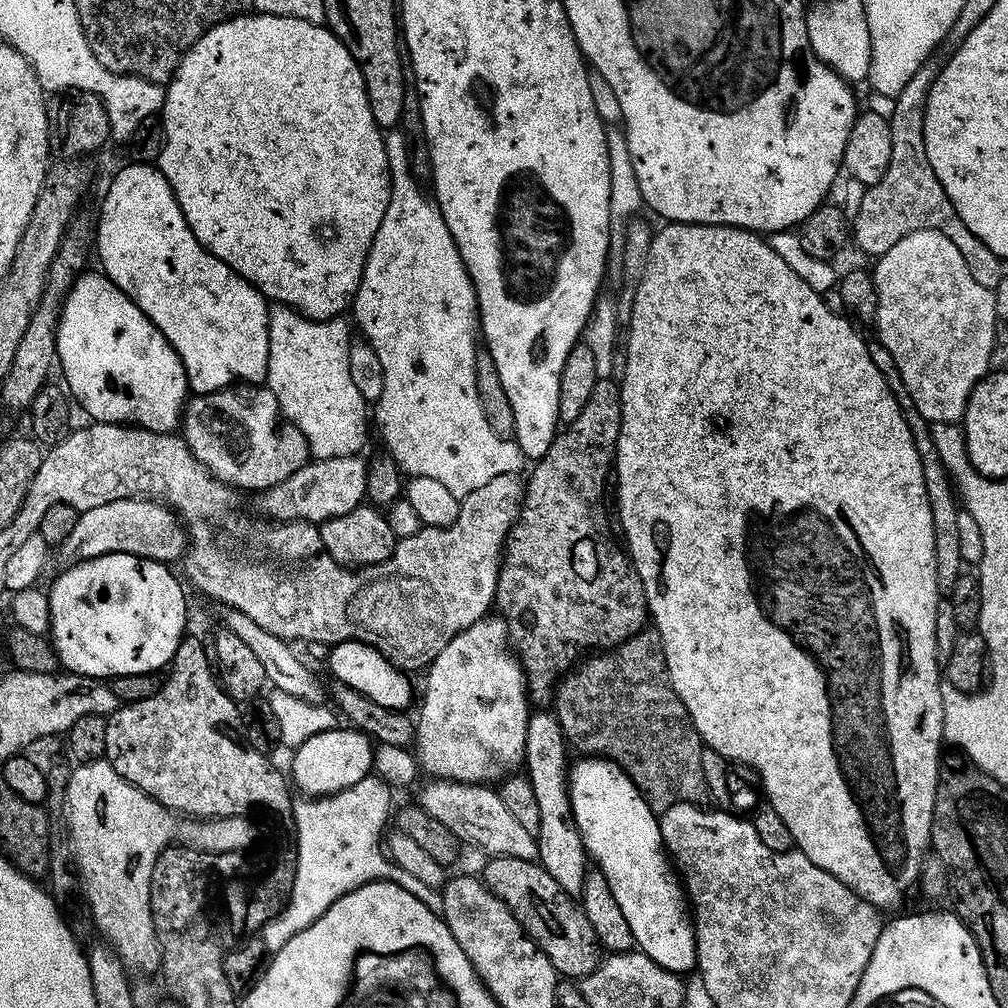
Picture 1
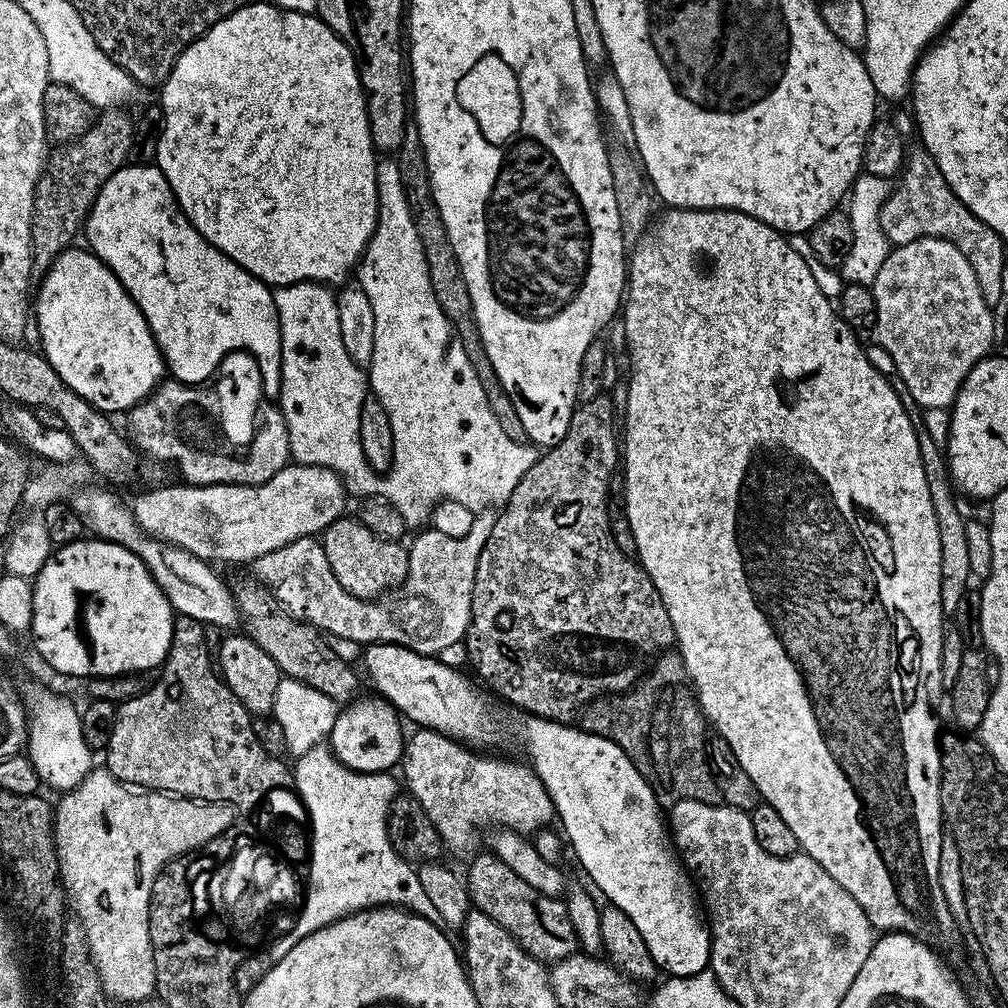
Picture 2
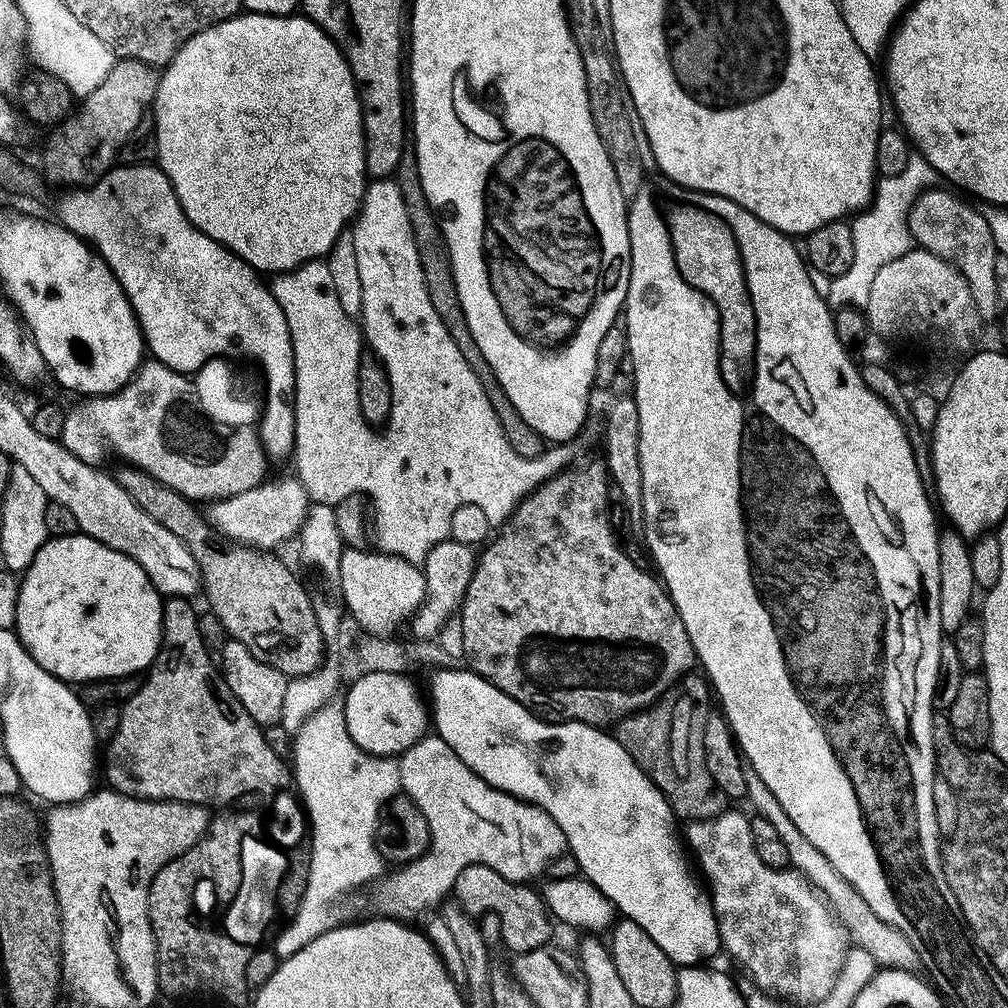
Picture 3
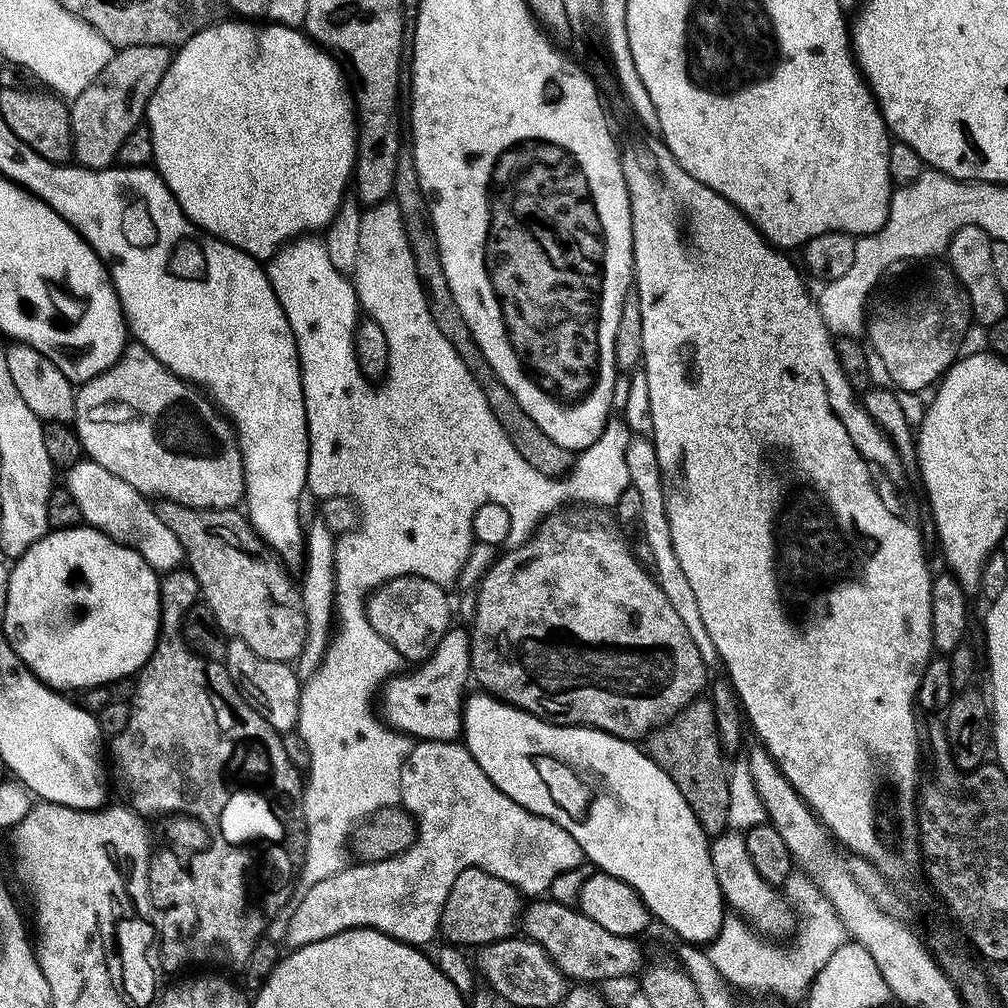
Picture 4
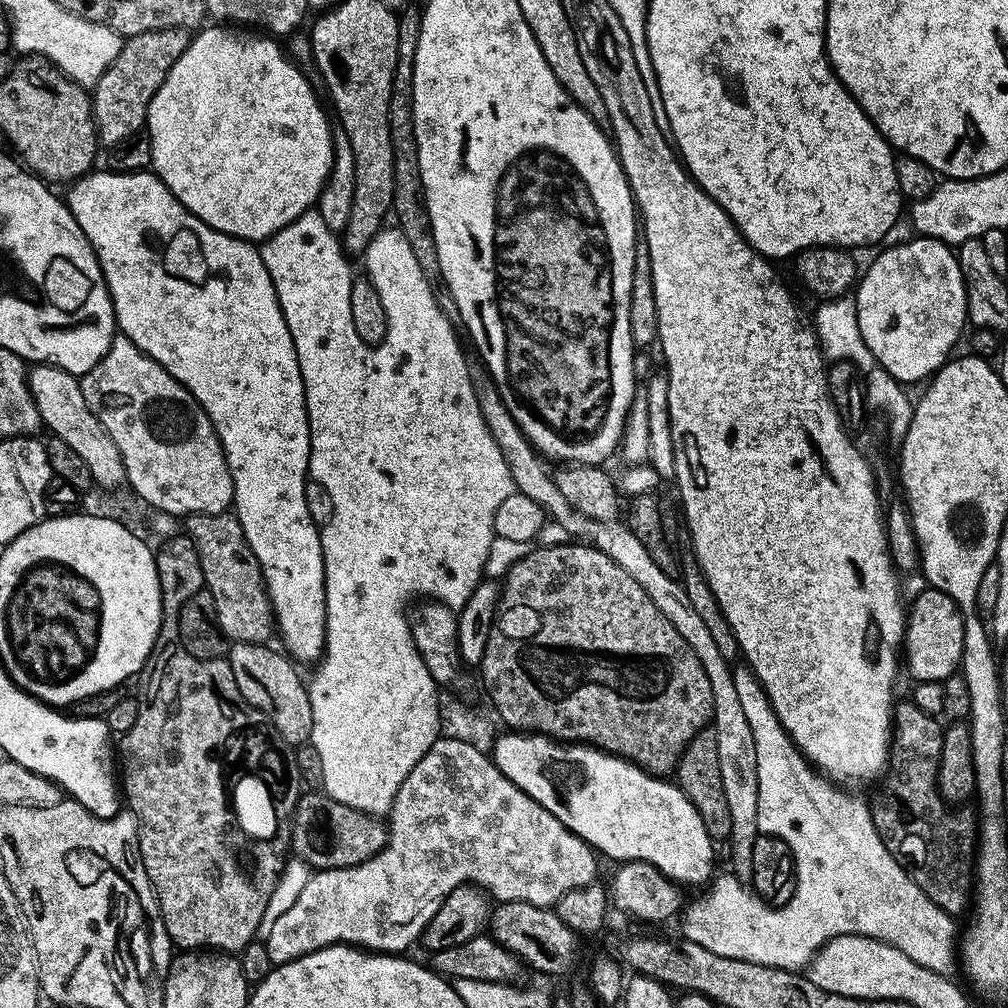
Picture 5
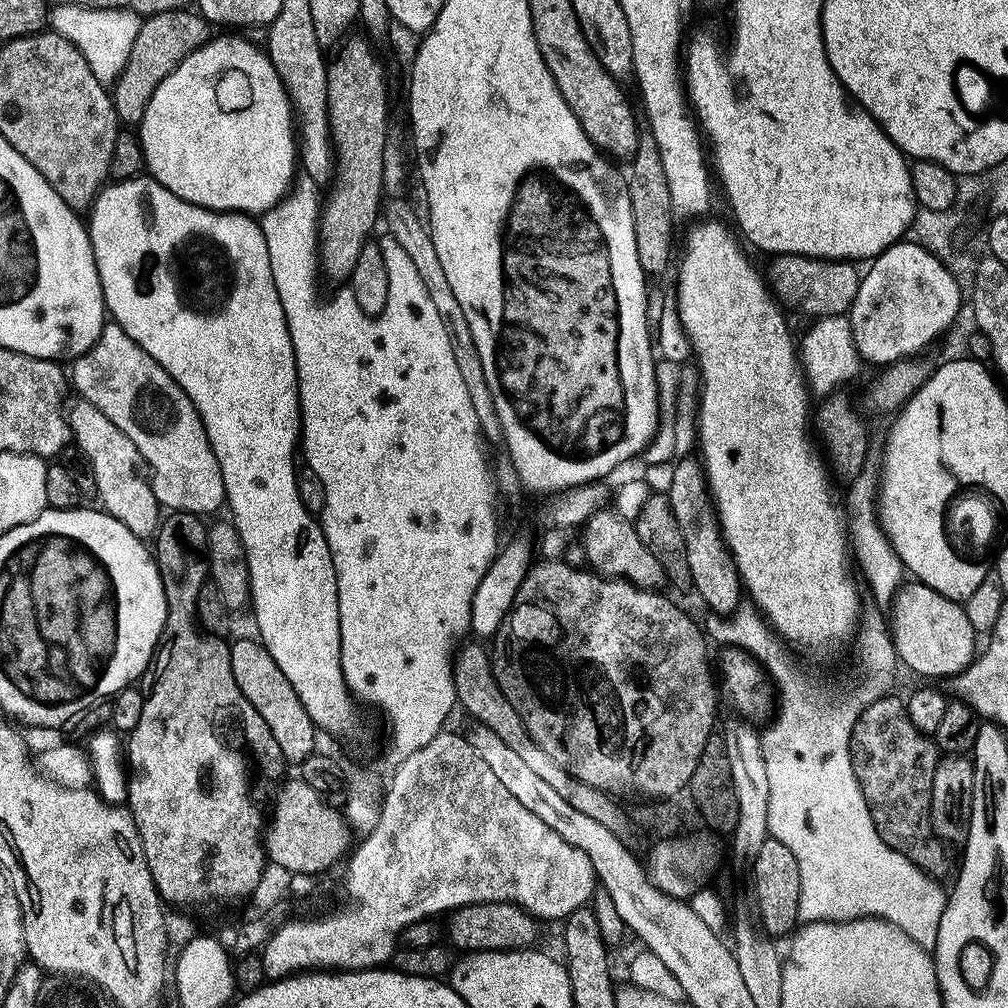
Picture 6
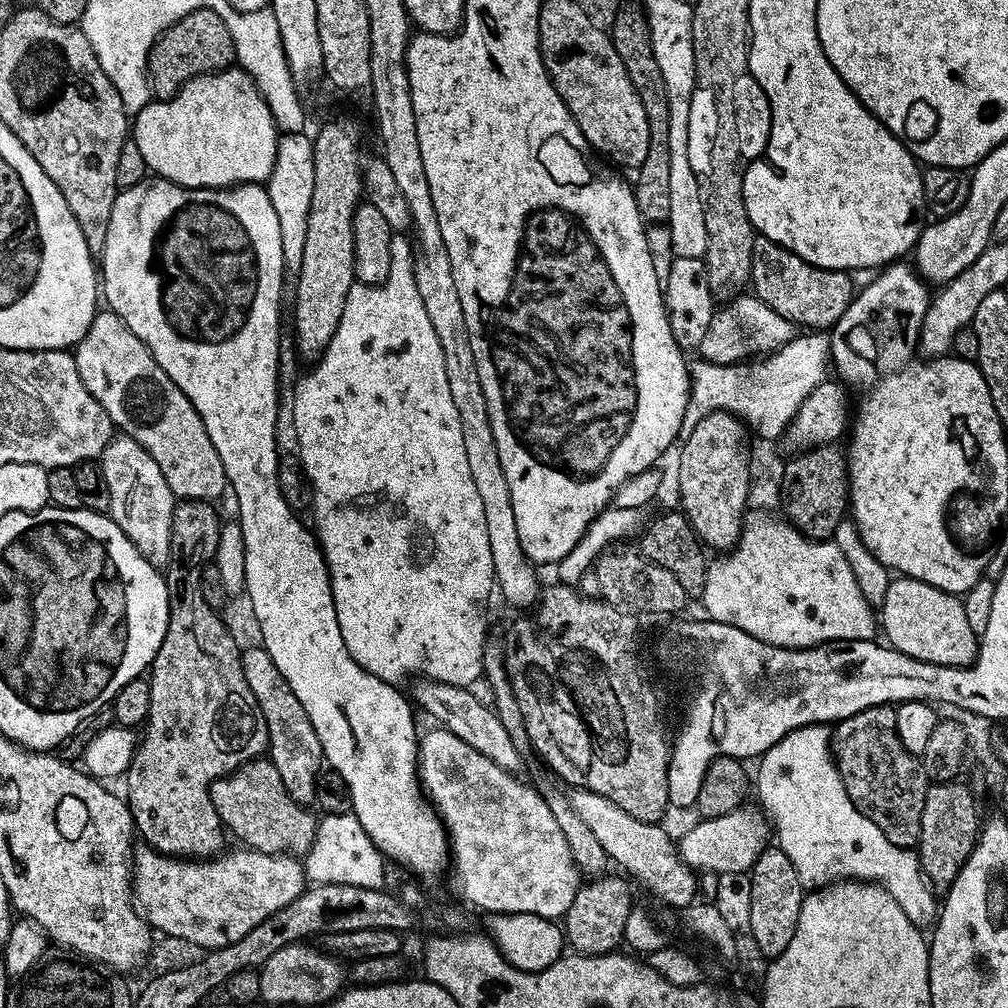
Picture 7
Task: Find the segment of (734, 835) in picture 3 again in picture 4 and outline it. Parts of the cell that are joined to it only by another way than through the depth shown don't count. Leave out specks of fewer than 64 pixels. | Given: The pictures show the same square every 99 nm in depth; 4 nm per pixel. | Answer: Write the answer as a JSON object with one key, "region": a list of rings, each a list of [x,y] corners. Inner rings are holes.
{"region":[[[725,830],[711,841],[714,872],[721,886],[727,907],[738,913],[757,933],[768,938],[787,937],[794,928],[794,908],[784,901],[779,887],[768,884],[758,870],[754,870],[754,862],[750,862],[750,850],[746,850],[743,835],[736,830]]]}

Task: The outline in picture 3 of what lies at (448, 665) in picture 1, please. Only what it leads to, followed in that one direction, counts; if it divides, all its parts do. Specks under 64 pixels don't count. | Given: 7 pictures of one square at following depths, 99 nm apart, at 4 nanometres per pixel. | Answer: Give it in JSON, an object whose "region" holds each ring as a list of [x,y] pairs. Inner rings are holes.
{"region":[[[429,734],[419,740],[414,746],[410,746],[399,757],[400,787],[403,795],[408,796],[422,810],[426,822],[430,826],[430,842],[428,848],[416,860],[408,864],[399,865],[395,870],[389,871],[375,885],[376,908],[381,917],[412,922],[415,916],[423,914],[427,908],[439,905],[445,899],[444,895],[451,893],[456,886],[458,874],[466,866],[481,864],[490,866],[490,870],[498,870],[502,878],[532,882],[535,876],[544,876],[548,871],[548,864],[554,862],[554,858],[565,855],[568,843],[554,818],[546,814],[536,804],[528,804],[525,800],[519,800],[517,796],[506,794],[494,786],[487,784],[442,738],[435,734]]]}

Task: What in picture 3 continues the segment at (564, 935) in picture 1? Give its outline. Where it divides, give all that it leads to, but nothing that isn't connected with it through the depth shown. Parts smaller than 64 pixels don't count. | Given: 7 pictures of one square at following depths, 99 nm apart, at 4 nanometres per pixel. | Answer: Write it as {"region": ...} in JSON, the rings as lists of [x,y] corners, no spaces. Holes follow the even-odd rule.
{"region":[[[466,866],[456,879],[454,900],[462,910],[466,910],[466,914],[474,918],[486,915],[497,917],[501,926],[502,944],[512,954],[532,951],[547,945],[553,939],[551,936],[554,920],[548,907],[544,905],[543,895],[537,889],[535,892],[527,883],[502,878],[502,874],[498,874],[498,870],[490,870],[490,866]]]}

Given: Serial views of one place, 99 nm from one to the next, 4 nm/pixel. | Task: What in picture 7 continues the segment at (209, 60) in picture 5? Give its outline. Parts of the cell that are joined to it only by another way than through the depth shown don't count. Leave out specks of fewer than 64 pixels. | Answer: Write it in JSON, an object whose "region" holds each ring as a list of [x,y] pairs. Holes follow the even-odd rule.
{"region":[[[229,66],[222,72],[208,72],[204,76],[195,76],[193,80],[187,80],[184,84],[179,85],[175,91],[176,93],[169,100],[153,99],[134,116],[134,139],[138,150],[142,150],[142,158],[146,158],[149,173],[155,174],[161,180],[169,180],[187,188],[227,188],[237,184],[267,181],[275,163],[278,129],[266,106],[264,95],[256,88],[255,79],[249,73],[239,66]]]}

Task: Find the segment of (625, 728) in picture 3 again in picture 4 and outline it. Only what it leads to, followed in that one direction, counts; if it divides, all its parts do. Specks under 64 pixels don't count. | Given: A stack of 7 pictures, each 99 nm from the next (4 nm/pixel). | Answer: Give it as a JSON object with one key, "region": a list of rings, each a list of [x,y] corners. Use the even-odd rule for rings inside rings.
{"region":[[[697,698],[672,719],[650,733],[652,745],[646,751],[652,761],[664,768],[674,785],[689,803],[694,817],[708,834],[719,834],[729,827],[730,786],[729,773],[724,772],[724,756],[716,729],[716,710],[713,701]],[[721,752],[721,753],[720,753]],[[724,755],[724,756],[723,756]]]}

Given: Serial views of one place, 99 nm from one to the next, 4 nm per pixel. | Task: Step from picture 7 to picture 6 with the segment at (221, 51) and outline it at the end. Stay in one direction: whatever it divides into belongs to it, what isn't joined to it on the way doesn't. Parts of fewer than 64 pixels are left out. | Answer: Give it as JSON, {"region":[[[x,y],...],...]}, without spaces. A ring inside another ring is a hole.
{"region":[[[181,10],[158,13],[141,23],[130,50],[130,58],[121,70],[110,95],[116,105],[116,119],[128,126],[139,125],[141,109],[152,97],[153,90],[168,77],[194,50],[210,39],[209,21],[196,10]]]}

